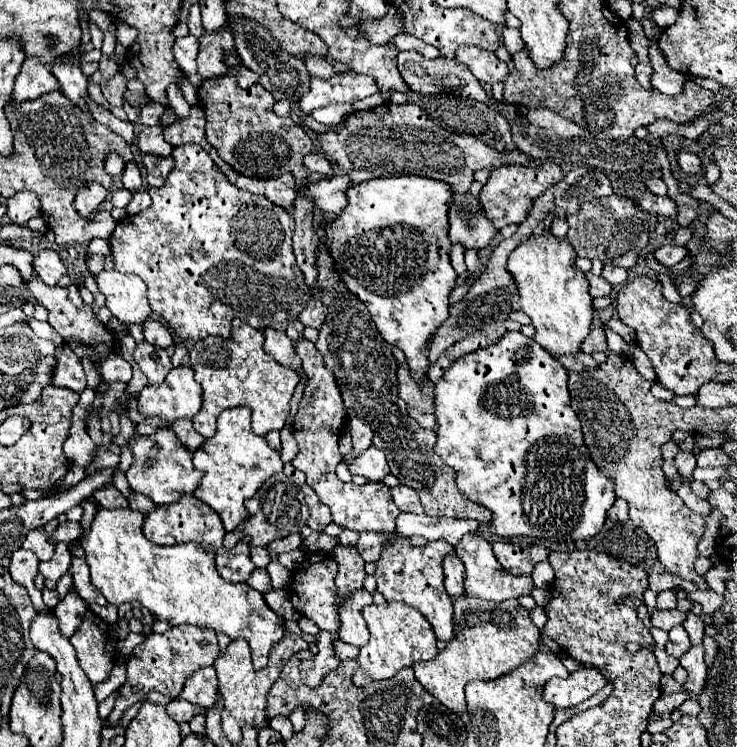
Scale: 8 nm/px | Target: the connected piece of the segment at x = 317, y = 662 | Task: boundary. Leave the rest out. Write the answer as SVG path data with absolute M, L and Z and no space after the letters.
M319 632L317 634L317 648L319 652L309 658L309 660L301 660L299 670L301 670L301 680L307 686L313 686L313 682L321 682L331 670L335 670L339 666L339 658L335 656L335 640L339 640L337 632Z

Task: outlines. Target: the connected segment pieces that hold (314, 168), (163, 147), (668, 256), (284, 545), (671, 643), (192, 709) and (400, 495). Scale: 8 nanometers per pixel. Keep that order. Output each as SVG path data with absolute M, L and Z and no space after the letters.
M315 152L309 154L309 156L305 156L303 164L305 164L305 168L307 168L311 174L321 174L323 178L331 178L331 176L333 176L333 168L331 168L329 160L323 158L323 156L319 156L319 154L315 154Z
M143 126L143 130L137 136L137 146L141 152L149 154L149 152L159 152L169 156L173 152L173 146L165 142L163 138L163 126Z
M667 244L667 246L659 246L655 250L655 260L663 266L673 266L673 264L679 264L683 258L687 256L687 248L685 246L673 246L673 244Z
M293 532L293 534L285 536L285 538L273 540L273 542L267 546L267 550L269 550L271 554L293 552L293 550L297 550L297 548L301 548L301 534L299 534L299 532Z
M675 626L675 628L669 632L669 640L667 640L667 644L665 644L667 654L679 658L683 652L689 650L689 646L691 646L691 642L689 642L689 636L687 636L685 628L683 628L683 626Z
M171 700L169 704L167 704L167 712L169 712L169 716L177 722L177 724L181 724L181 722L191 722L191 718L193 716L197 716L197 714L205 714L205 708L201 708L201 706L195 706L195 704L191 704L191 702L187 702L187 700Z
M399 484L399 486L391 488L391 496L393 496L393 502L397 504L397 508L399 508L401 512L423 514L423 506L421 506L421 502L419 502L419 496L417 496L417 492L413 492L409 486Z

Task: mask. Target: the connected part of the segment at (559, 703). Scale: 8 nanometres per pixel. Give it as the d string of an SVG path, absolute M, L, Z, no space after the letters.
M579 668L569 678L551 678L545 684L543 696L555 708L571 708L597 694L607 684L607 678L597 668Z

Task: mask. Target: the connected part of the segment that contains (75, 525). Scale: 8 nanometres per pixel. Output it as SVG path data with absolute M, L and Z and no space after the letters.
M61 522L59 526L57 526L57 530L51 534L51 538L55 540L55 542L65 542L65 544L71 544L71 542L75 542L79 536L83 534L83 528L81 528L81 524L79 522Z

